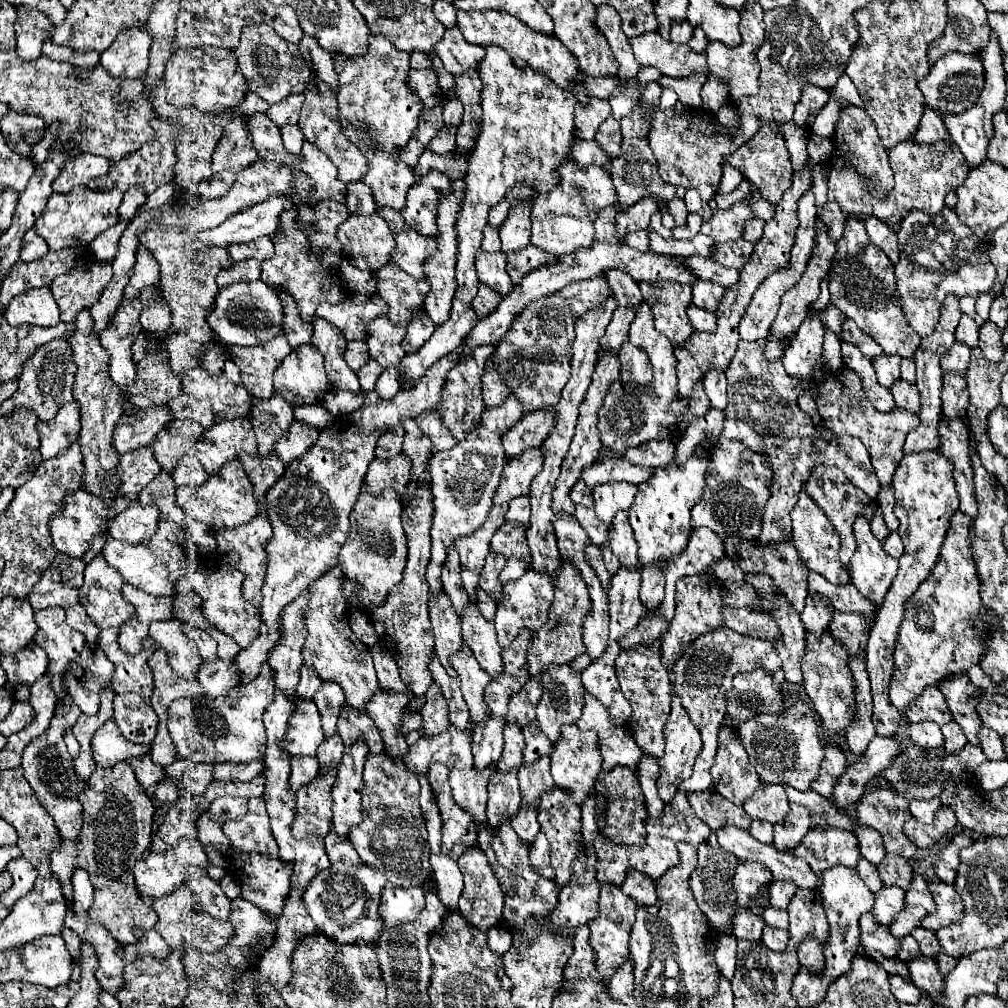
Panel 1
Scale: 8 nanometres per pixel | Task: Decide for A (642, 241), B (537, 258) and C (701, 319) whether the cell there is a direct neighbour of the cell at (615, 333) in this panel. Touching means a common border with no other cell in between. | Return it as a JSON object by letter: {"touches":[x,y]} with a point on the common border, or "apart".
{"A":"apart","B":"apart","C":"apart"}

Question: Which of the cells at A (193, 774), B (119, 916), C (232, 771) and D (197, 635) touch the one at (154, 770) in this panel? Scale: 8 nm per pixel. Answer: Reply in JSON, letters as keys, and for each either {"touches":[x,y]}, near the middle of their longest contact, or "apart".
{"A":"apart","B":{"touches":[135,775]},"C":"apart","D":"apart"}

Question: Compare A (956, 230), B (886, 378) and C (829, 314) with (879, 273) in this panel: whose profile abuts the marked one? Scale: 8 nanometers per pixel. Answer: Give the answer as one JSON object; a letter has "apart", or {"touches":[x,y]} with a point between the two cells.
{"A":{"touches":[908,321]},"B":{"touches":[892,353]},"C":{"touches":[839,309]}}

